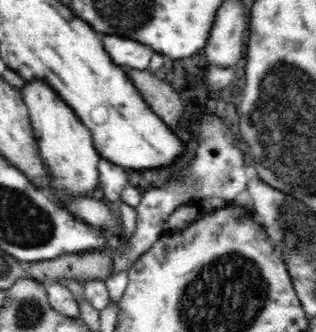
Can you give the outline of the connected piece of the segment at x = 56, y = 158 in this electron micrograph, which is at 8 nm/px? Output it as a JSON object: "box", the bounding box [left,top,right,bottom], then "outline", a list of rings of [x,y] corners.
{"box":[21,80,100,206],"outline":[[[44,80],[27,82],[21,89],[21,94],[30,115],[32,129],[34,129],[34,139],[38,143],[42,159],[49,168],[48,185],[50,185],[50,190],[47,191],[47,196],[56,205],[65,206],[70,197],[90,195],[99,184],[98,162],[100,160],[97,148],[94,147],[90,129],[82,123],[74,110]]]}

